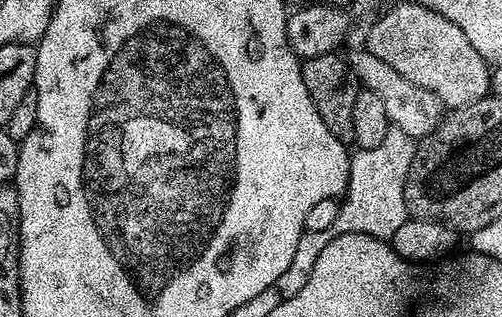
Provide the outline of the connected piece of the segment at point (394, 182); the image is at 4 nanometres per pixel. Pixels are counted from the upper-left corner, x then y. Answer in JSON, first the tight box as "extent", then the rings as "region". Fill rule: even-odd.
{"extent":[274,128,417,299],"region":[[[389,128],[378,148],[357,149],[349,157],[348,190],[350,195],[352,194],[352,202],[339,203],[337,216],[328,231],[305,232],[298,240],[294,260],[290,260],[286,272],[278,276],[274,287],[280,293],[281,299],[298,296],[298,292],[302,292],[302,287],[314,268],[314,260],[318,260],[322,248],[326,248],[326,244],[330,244],[332,238],[343,234],[369,234],[374,238],[390,240],[394,232],[402,228],[402,224],[410,217],[404,199],[404,185],[416,148],[417,143],[410,136]]]}

